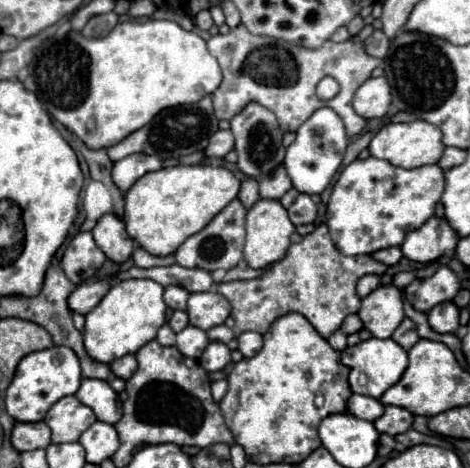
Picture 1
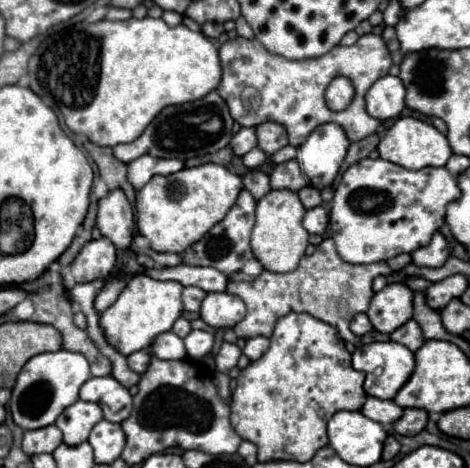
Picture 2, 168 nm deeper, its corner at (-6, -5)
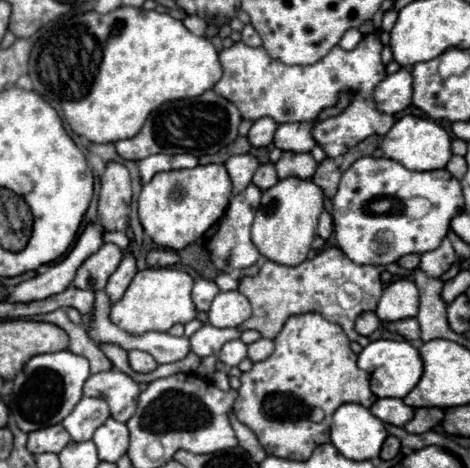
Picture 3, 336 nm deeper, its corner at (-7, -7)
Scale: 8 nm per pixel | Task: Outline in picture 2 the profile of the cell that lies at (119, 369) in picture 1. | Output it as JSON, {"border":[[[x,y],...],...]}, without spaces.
{"border":[[[137,350],[135,354],[129,354],[129,356],[127,356],[127,360],[129,360],[129,368],[131,368],[131,370],[135,370],[135,372],[143,374],[143,372],[147,370],[147,366],[149,366],[151,356],[149,356],[149,352],[147,352],[147,350]]]}

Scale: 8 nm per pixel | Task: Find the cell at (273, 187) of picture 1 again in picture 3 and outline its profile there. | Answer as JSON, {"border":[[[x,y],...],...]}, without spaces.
{"border":[[[284,152],[284,156],[276,162],[276,174],[280,180],[296,176],[300,180],[310,180],[316,172],[316,162],[310,154],[296,154]]]}

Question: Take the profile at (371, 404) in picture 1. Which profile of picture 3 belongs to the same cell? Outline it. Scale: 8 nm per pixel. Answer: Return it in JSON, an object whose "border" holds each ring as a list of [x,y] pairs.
{"border":[[[382,398],[382,400],[376,400],[376,402],[372,404],[370,412],[372,412],[376,418],[380,418],[382,422],[394,424],[394,426],[404,426],[404,424],[412,418],[412,414],[414,414],[414,410],[408,408],[408,406],[406,406],[402,400],[398,400],[398,398]]]}

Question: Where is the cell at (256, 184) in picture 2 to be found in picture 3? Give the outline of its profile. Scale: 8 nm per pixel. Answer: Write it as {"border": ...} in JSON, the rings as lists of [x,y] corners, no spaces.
{"border":[[[262,164],[256,172],[254,172],[254,178],[252,178],[252,184],[258,186],[262,192],[266,192],[268,188],[272,188],[274,184],[278,182],[278,176],[276,176],[276,170],[274,170],[274,164]]]}

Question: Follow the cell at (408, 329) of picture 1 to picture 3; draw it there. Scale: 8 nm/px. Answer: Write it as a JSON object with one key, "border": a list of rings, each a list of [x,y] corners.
{"border":[[[406,318],[406,320],[400,320],[400,322],[392,322],[392,324],[384,324],[386,330],[390,330],[392,334],[400,334],[404,336],[406,340],[414,342],[420,338],[420,324],[416,318]]]}

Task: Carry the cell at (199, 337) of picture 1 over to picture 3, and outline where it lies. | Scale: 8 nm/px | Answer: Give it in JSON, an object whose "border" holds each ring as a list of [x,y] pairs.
{"border":[[[204,324],[192,338],[190,338],[190,346],[192,352],[198,354],[200,358],[210,356],[210,354],[218,354],[220,348],[230,342],[240,338],[240,330],[238,328],[212,328],[210,324]]]}

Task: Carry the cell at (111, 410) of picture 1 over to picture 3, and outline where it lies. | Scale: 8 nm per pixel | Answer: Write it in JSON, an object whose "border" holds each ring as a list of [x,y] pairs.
{"border":[[[108,370],[92,374],[84,384],[84,396],[104,398],[110,406],[110,414],[118,422],[128,422],[136,412],[136,400],[140,386],[120,370]]]}

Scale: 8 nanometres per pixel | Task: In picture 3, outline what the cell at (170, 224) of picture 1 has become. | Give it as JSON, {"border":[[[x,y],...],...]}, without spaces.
{"border":[[[206,164],[192,170],[158,172],[148,184],[144,184],[138,198],[138,216],[144,232],[168,250],[184,250],[192,242],[204,238],[204,234],[224,216],[232,196],[232,182],[224,164]]]}

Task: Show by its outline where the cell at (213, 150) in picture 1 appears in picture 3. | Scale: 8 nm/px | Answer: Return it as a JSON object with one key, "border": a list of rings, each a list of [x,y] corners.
{"border":[[[260,118],[252,124],[252,128],[248,130],[248,140],[254,148],[264,148],[272,142],[272,136],[276,132],[278,124],[272,118]]]}

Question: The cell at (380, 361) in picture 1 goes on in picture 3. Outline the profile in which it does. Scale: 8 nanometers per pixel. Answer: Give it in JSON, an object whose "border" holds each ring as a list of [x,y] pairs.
{"border":[[[376,340],[370,342],[358,356],[358,366],[372,376],[372,392],[378,398],[404,398],[422,376],[422,358],[406,340]]]}

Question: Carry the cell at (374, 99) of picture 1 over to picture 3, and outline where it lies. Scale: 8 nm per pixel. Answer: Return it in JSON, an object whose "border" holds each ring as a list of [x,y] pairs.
{"border":[[[400,68],[396,74],[386,76],[374,90],[376,108],[384,114],[402,112],[412,98],[412,76],[408,70]]]}

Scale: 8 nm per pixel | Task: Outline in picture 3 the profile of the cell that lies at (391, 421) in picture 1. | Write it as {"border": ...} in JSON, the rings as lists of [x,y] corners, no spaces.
{"border":[[[416,408],[412,420],[404,424],[404,430],[412,434],[424,434],[432,430],[436,424],[440,424],[442,418],[444,418],[444,412],[440,408]]]}

